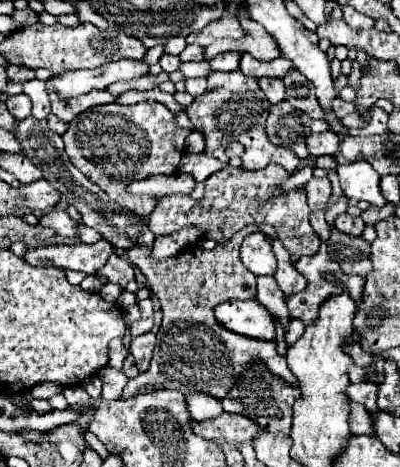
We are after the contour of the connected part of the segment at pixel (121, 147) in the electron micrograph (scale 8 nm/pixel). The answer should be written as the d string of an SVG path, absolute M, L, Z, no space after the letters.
M142 101L136 105L108 103L90 107L68 123L68 131L62 135L62 139L76 169L80 169L92 183L106 191L114 203L134 211L136 215L144 215L154 209L158 197L128 195L126 185L142 177L176 173L188 135L188 129L180 129L174 123L174 117L164 103Z

